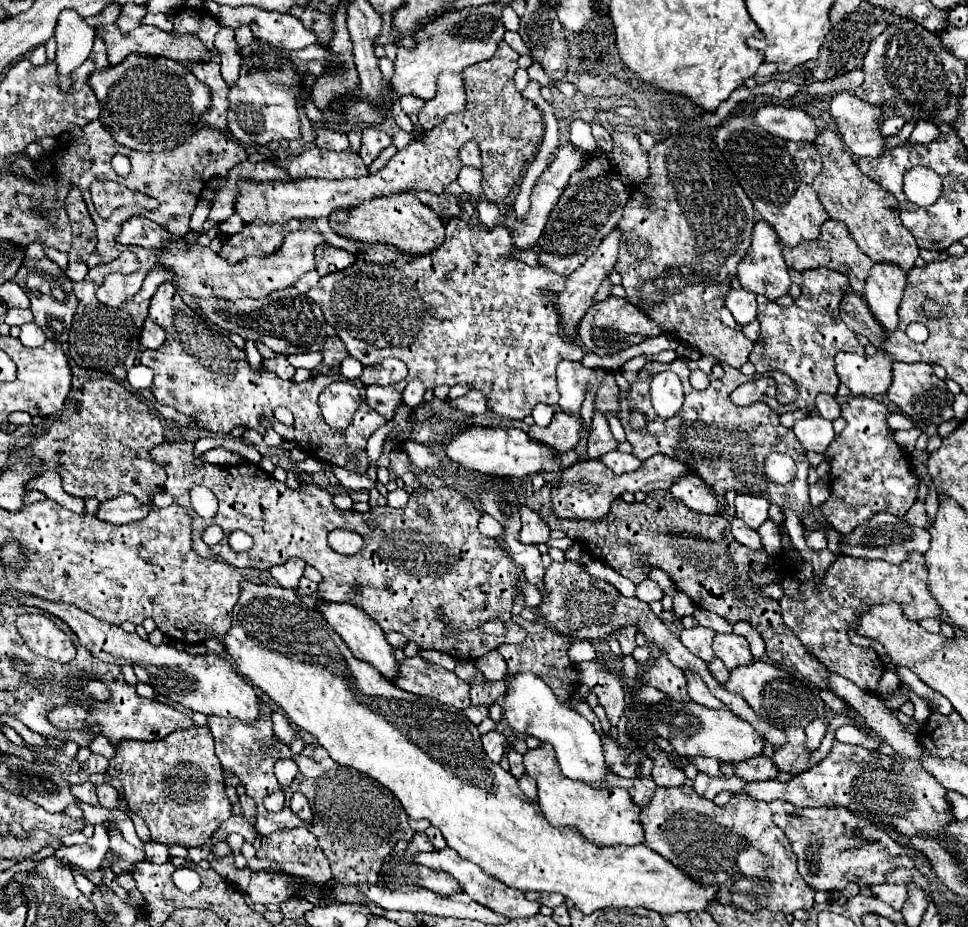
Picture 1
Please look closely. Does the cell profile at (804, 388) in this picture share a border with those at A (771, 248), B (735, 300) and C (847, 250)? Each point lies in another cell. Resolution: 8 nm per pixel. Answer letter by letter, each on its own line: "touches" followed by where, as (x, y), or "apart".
A: touches (766, 297)
B: touches (756, 307)
C: touches (831, 270)

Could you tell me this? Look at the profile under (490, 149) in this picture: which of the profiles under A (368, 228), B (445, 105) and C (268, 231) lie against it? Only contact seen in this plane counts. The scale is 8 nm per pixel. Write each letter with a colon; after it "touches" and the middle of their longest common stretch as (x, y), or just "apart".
A: touches (374, 198)
B: touches (459, 111)
C: touches (262, 220)

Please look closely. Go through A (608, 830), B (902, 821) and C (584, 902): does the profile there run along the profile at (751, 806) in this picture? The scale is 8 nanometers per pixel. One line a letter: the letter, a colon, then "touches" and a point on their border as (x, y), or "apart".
A: touches (642, 826)
B: touches (754, 798)
C: touches (683, 871)

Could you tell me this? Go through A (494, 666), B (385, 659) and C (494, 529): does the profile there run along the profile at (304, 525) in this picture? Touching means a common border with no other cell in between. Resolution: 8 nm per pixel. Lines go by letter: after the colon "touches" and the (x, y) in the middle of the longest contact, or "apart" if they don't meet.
A: touches (484, 654)
B: touches (360, 609)
C: touches (483, 533)

